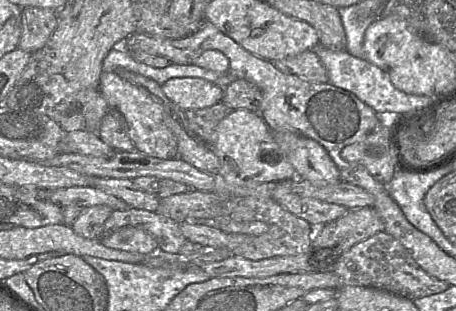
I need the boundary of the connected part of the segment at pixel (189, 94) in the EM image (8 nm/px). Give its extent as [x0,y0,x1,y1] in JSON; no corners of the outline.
[161,78,223,111]

